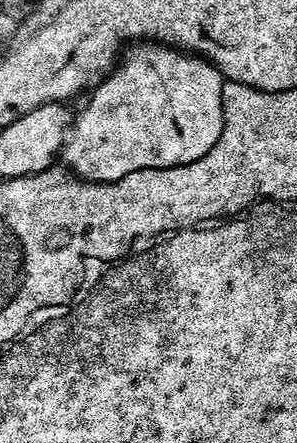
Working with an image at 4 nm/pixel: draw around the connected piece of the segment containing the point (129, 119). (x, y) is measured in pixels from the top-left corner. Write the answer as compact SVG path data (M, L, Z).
M135 46L130 49L131 57L124 59L119 67L114 69L113 74L108 75L103 83L90 93L91 101L83 113L78 113L75 127L67 141L65 149L66 167L81 180L92 184L116 184L121 178L129 178L129 174L137 174L141 170L153 170L154 168L183 168L186 164L196 164L201 158L205 158L217 146L217 142L223 133L223 75L219 69L206 58L200 58L195 54L188 54L182 50L176 50L171 46Z

